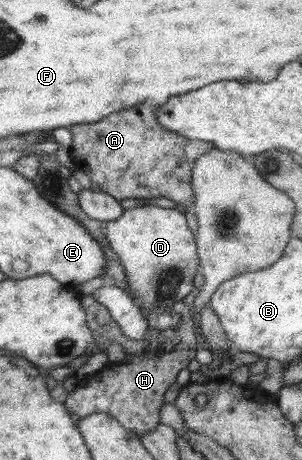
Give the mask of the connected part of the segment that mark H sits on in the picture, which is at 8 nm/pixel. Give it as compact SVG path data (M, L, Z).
M182 300L175 302L172 306L173 311L181 315L181 323L177 325L177 340L168 346L164 354L157 355L157 358L151 358L147 355L129 357L128 362L123 364L107 364L99 372L93 376L78 378L78 387L68 394L65 404L69 412L77 420L89 416L93 413L102 412L116 418L125 428L130 431L135 430L137 436L141 436L144 432L153 430L159 423L160 406L164 403L164 396L167 389L176 381L177 374L183 368L187 368L191 360L196 359L197 337L196 337L196 321L192 310Z

